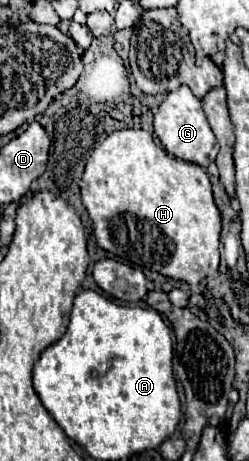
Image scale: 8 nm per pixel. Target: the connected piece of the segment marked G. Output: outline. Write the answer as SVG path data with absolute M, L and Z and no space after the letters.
M180 86L178 90L166 94L164 102L160 104L158 112L154 114L154 132L160 138L164 150L180 160L206 168L210 162L214 162L214 158L218 154L218 142L206 120L204 110L202 110L202 102L186 86Z

